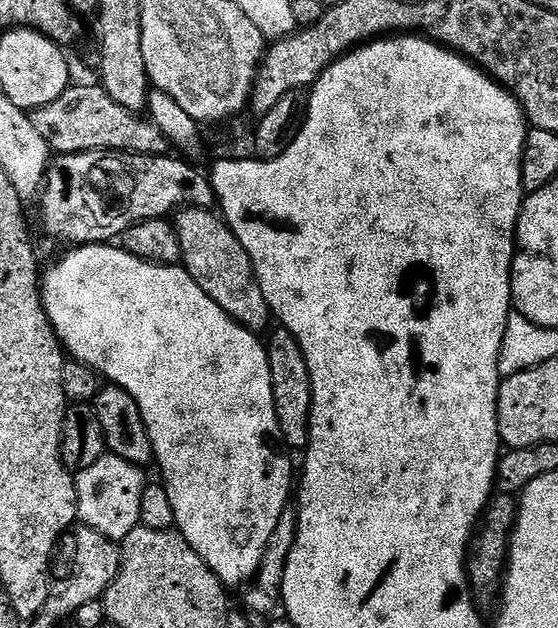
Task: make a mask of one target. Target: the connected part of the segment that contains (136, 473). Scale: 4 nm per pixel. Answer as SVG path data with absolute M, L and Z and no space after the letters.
M109 453L103 455L100 461L96 461L96 465L88 465L88 469L77 472L74 484L81 526L96 529L96 533L104 533L104 537L115 541L128 537L128 533L132 533L132 529L140 524L140 499L144 497L144 489L148 482L147 476L144 477L142 474L143 468Z

